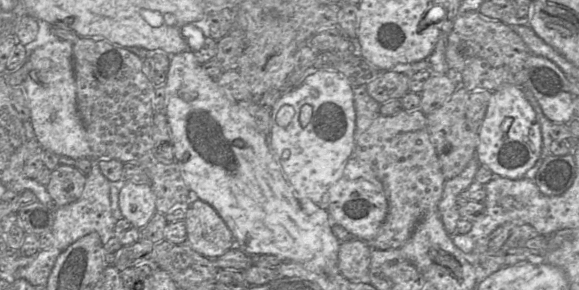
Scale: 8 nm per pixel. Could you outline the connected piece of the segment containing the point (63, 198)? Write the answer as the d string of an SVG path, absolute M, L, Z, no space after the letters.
M59 164L51 171L46 189L55 206L63 206L78 200L84 189L86 177L76 166Z

